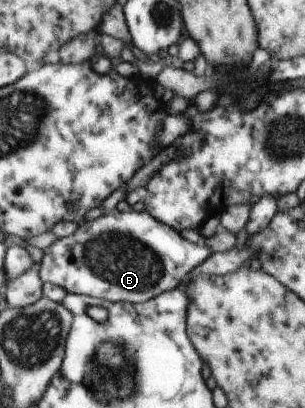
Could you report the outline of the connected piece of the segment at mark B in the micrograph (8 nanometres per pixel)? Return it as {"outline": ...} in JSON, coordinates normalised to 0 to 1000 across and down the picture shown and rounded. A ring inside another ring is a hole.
{"outline":[[[374,510],[305,539],[272,539],[236,574],[184,586],[148,605],[128,637],[125,672],[138,699],[164,691],[177,701],[203,701],[216,718],[289,723],[364,743],[462,743],[590,703],[610,672],[672,640],[692,618],[659,588],[639,598],[616,593],[590,581],[587,569],[518,544],[475,515],[439,520],[426,510],[416,520],[390,520]]]}

